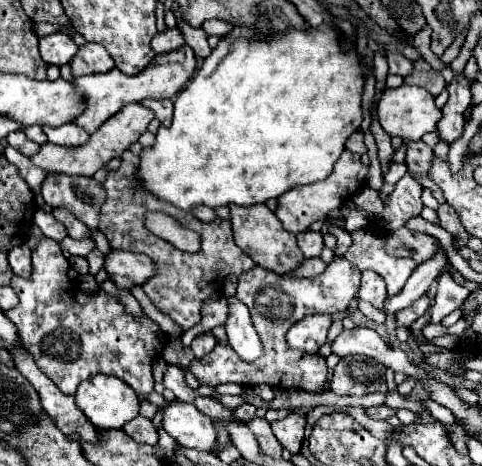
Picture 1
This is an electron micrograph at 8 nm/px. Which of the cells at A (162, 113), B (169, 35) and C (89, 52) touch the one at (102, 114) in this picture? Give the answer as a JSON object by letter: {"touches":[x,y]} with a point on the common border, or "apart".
{"A":{"touches":[157,98]},"B":{"touches":[170,50]},"C":{"touches":[95,73]}}

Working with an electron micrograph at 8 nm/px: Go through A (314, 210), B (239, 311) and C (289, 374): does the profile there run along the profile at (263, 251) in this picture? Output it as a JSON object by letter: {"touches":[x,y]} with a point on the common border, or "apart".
{"A":{"touches":[283,225]},"B":"apart","C":{"touches":[270,270]}}

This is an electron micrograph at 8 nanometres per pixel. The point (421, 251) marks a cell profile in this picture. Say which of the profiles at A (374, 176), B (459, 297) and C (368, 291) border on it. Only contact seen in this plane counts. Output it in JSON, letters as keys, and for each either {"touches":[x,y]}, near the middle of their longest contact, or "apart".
{"A":"apart","B":"apart","C":"apart"}

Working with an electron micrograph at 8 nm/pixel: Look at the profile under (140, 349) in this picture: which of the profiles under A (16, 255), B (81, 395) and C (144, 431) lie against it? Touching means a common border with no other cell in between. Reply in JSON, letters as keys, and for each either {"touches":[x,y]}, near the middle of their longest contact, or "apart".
{"A":{"touches":[31,269]},"B":{"touches":[108,375]},"C":"apart"}

